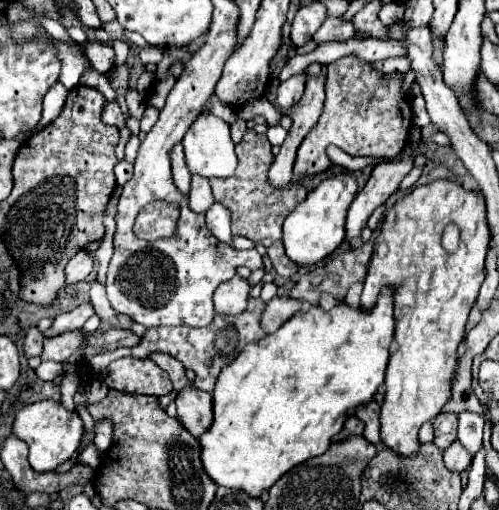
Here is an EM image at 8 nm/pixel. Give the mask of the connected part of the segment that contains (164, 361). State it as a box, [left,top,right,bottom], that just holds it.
[150,352,190,392]

